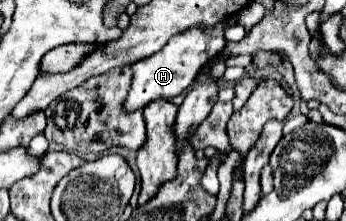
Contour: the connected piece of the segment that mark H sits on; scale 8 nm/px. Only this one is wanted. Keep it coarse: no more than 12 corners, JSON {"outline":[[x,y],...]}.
{"outline":[[235,18],[173,36],[135,62],[125,112],[173,100],[227,40]]}

